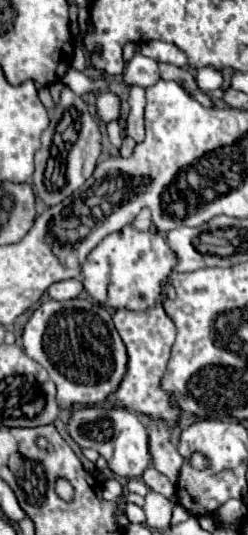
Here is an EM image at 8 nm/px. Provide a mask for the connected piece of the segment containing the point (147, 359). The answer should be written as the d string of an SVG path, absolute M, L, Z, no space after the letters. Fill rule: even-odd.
M156 303L154 307L148 307L144 311L130 311L130 309L118 309L114 313L114 325L128 349L128 373L124 381L120 383L118 391L110 395L112 405L126 407L130 411L138 411L150 417L158 417L168 421L170 427L176 425L180 417L180 409L174 405L172 397L160 389L160 379L166 371L166 361L170 359L170 349L174 345L176 327L170 321L170 317L164 313L162 305Z

